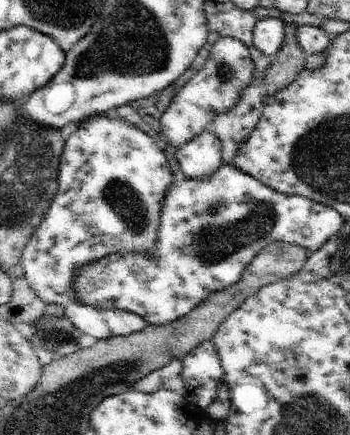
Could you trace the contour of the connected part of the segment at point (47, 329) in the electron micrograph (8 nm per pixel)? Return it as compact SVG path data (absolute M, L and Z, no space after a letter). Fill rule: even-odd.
M41 316L32 325L37 328L37 333L31 339L35 348L44 347L53 352L54 357L59 358L80 349L76 339L84 333L77 329L67 316Z

